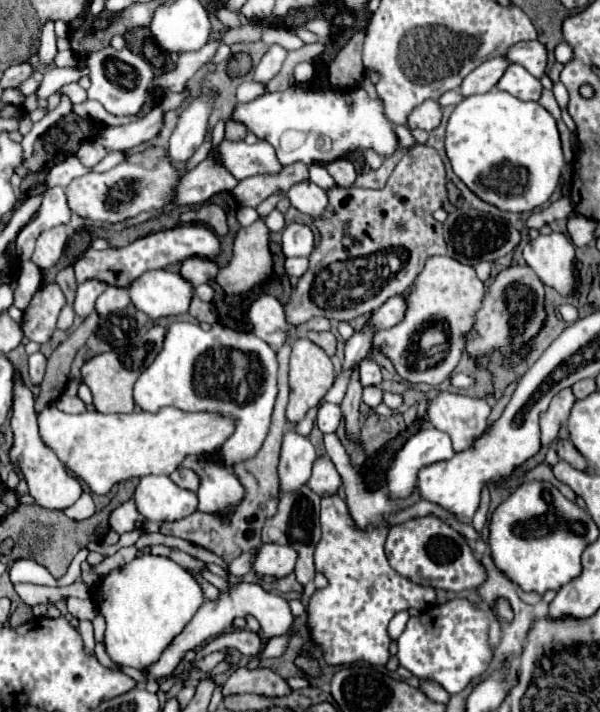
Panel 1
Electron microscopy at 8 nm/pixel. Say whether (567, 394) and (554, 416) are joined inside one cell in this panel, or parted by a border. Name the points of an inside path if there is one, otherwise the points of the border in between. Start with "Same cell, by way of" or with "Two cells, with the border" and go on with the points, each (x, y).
Same cell, by way of (565, 407)

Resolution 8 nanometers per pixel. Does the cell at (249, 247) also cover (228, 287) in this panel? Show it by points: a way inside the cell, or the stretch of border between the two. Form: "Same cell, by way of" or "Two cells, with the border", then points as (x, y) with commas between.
Same cell, by way of (239, 267)

